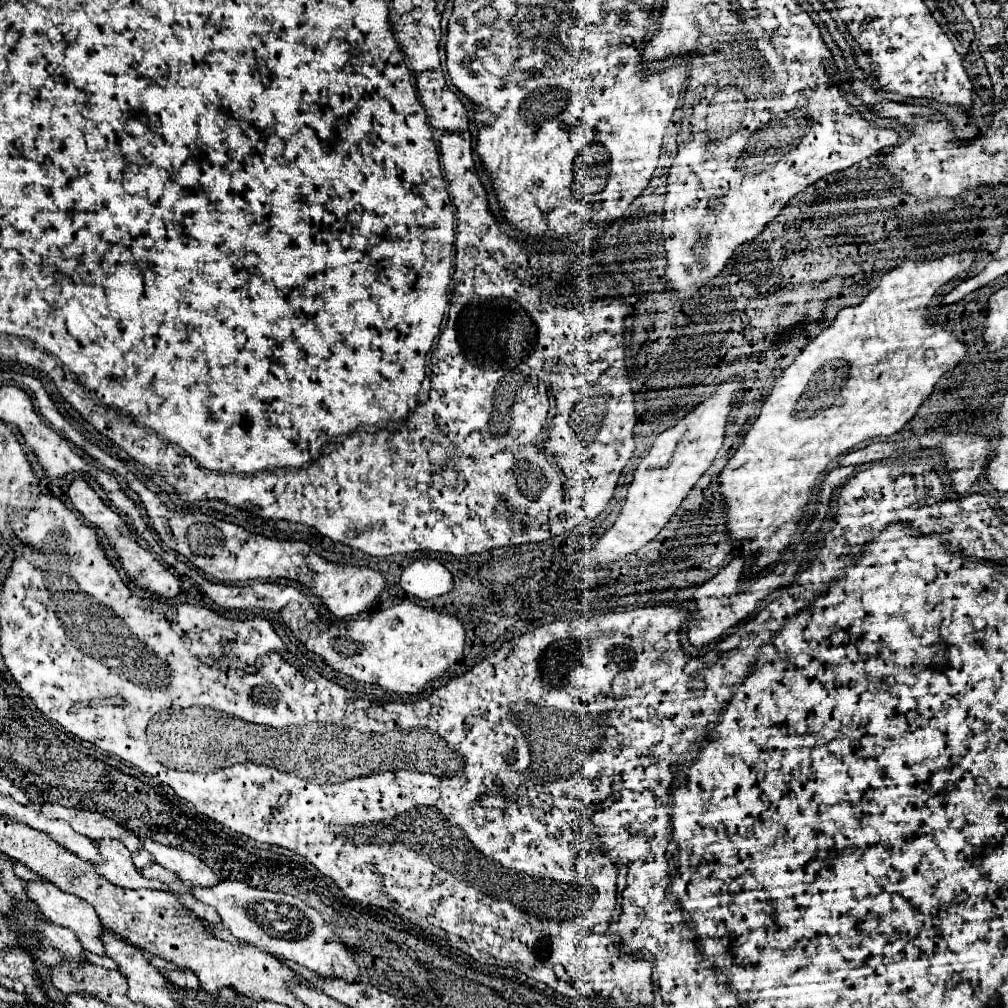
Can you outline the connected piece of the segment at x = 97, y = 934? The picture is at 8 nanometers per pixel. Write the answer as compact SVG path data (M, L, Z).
M26 882L26 892L28 892L30 900L34 900L34 902L40 906L42 914L44 914L50 922L54 922L54 924L58 924L58 926L64 926L64 928L70 928L72 932L76 932L80 944L82 944L86 950L90 950L90 952L94 952L94 954L100 954L100 956L106 954L106 948L104 948L104 944L102 944L104 926L100 924L100 918L96 916L96 910L94 910L88 902L84 902L84 900L72 896L72 894L64 894L62 890L58 890L54 884L48 884L48 882L46 882L46 884Z

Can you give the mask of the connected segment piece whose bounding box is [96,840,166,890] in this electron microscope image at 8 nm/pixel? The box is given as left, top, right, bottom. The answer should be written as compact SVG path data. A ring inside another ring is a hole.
M100 840L96 842L100 846L100 852L104 856L104 864L96 864L96 872L110 880L114 886L130 888L130 890L140 890L140 888L150 888L150 890L166 890L166 884L160 884L156 880L146 880L134 866L132 854L128 848L116 840Z

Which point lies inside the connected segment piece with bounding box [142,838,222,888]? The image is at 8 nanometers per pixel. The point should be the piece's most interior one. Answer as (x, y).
(190, 868)

